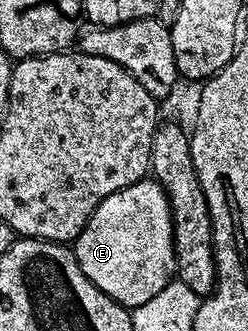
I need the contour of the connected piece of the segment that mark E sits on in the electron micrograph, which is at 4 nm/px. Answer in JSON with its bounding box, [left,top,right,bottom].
[72,179,176,311]

